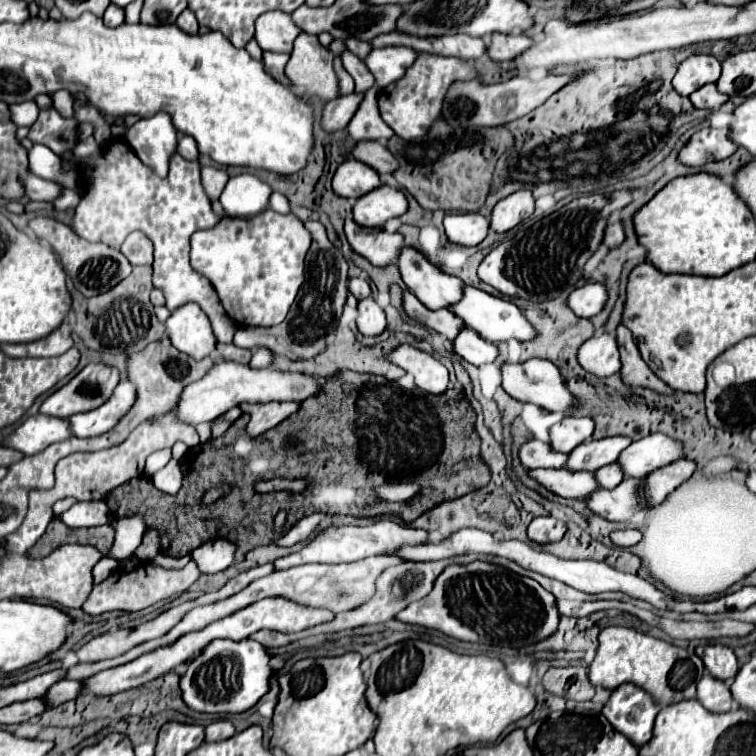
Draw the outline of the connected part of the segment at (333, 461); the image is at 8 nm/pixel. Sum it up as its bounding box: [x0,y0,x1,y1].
[106,371,490,557]

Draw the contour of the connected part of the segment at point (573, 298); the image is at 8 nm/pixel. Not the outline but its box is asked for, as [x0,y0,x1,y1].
[568,283,608,317]

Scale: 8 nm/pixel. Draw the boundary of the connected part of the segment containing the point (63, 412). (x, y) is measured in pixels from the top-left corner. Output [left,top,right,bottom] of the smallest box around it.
[40,363,120,417]

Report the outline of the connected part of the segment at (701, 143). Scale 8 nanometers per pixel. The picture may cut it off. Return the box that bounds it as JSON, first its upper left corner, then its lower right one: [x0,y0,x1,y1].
[678,129,736,167]

